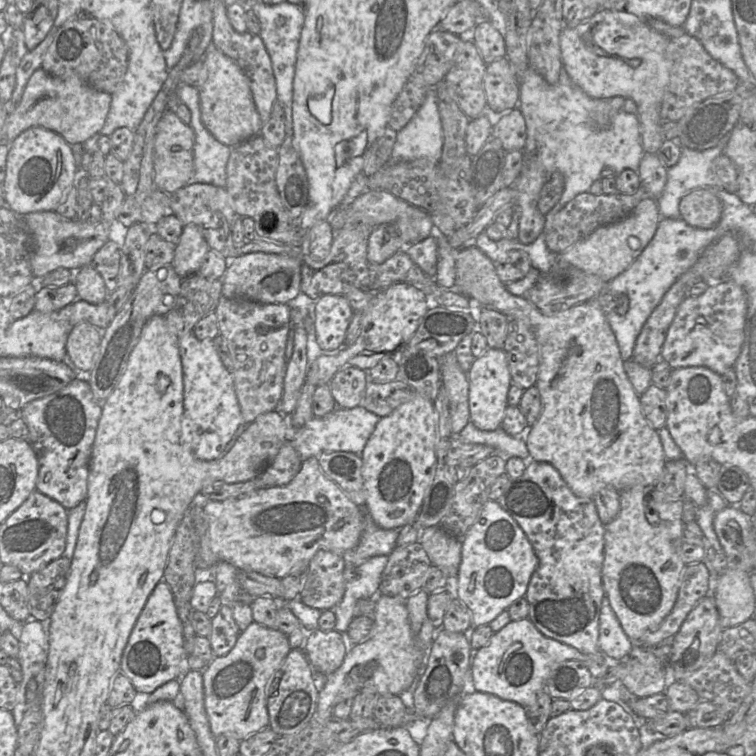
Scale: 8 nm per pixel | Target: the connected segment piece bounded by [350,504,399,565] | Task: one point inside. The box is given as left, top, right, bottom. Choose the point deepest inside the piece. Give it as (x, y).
(375, 541)

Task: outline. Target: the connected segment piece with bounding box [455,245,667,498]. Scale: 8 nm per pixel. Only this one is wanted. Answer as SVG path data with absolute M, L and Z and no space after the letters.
M468 245L458 250L455 267L455 285L462 294L466 295L471 300L475 300L479 305L482 305L482 307L495 309L503 313L508 318L508 321L514 319L523 321L532 330L539 345L540 364L535 385L541 396L542 411L535 424L529 427L525 433L525 441L531 459L539 462L550 463L560 473L572 492L576 496L582 498L592 498L594 494L604 488L614 488L621 492L635 486L655 486L663 473L667 458L664 454L658 431L651 426L643 414L640 396L635 392L627 377L624 369L624 361L621 358L615 335L612 332L609 322L607 321L597 299L594 298L577 304L555 315L545 315L524 296L515 296L506 289L505 284L497 275L495 263L491 261L476 245Z

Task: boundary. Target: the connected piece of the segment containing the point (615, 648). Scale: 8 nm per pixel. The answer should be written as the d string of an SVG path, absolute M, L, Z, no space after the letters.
M604 595L599 618L598 646L600 651L613 659L625 659L634 644L635 642L625 634L608 598Z

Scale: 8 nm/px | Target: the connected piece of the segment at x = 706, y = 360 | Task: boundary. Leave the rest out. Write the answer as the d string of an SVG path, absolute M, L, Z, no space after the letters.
M729 279L710 284L699 296L685 297L667 331L661 358L672 369L705 367L723 375L734 368L740 355L746 336L747 311L748 299L744 289Z

